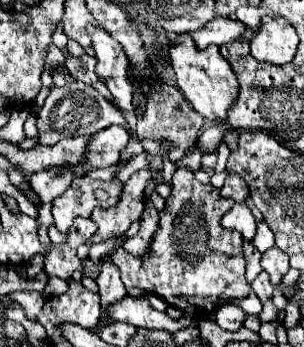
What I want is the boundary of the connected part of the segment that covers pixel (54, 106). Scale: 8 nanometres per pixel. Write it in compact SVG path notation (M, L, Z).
M71 81L63 87L51 89L43 107L39 109L39 119L37 119L39 143L41 145L55 145L57 141L67 139L67 137L81 137L81 135L89 137L109 125L121 125L127 129L127 121L125 121L123 113L119 113L103 95L99 95L87 83Z

